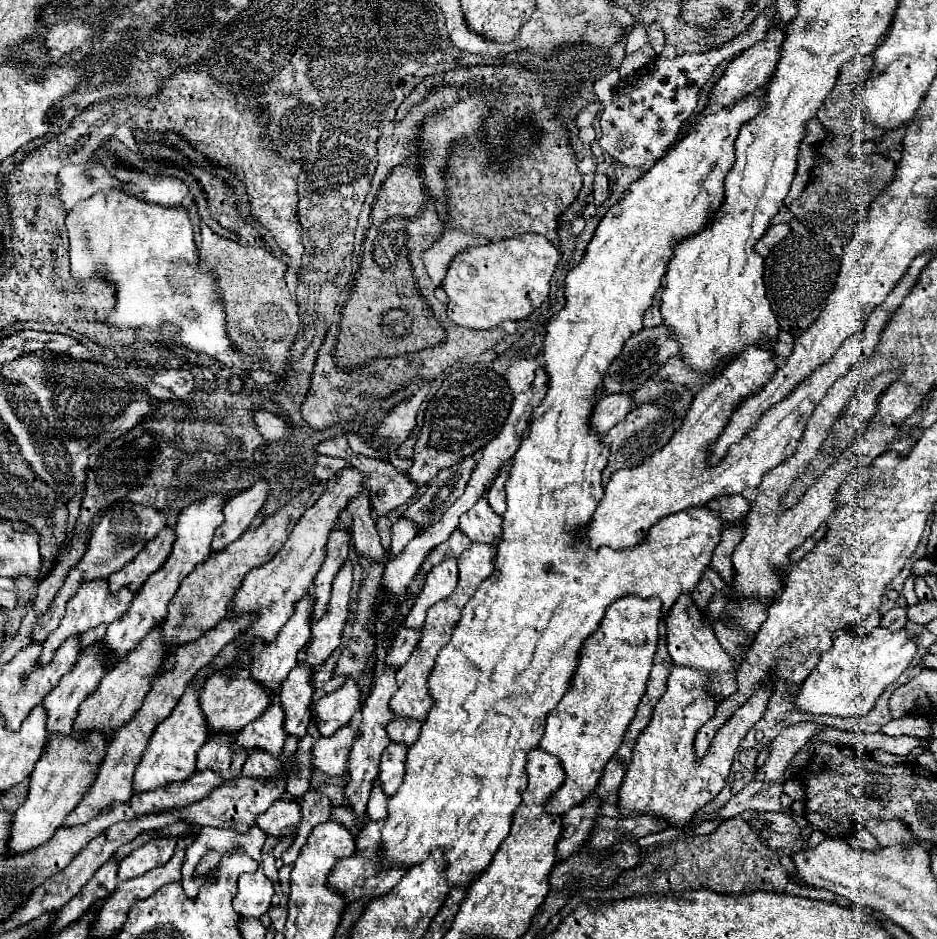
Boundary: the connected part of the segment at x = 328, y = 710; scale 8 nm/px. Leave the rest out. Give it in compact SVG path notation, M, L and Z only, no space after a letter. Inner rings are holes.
M347 679L337 691L321 699L313 699L311 717L317 721L317 731L321 737L333 735L339 727L347 725L353 713L361 707L361 691L355 681Z

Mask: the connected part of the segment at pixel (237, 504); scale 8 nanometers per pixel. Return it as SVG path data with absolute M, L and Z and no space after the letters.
M257 481L251 489L243 491L241 495L233 497L223 505L225 521L219 525L219 529L215 529L211 541L211 553L225 549L229 543L237 541L249 529L259 509L263 507L267 493L269 493L269 485L265 481Z

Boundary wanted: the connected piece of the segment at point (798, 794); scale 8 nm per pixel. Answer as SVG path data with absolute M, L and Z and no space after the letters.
M787 780L783 792L794 800L804 800L805 798L803 785L797 780Z

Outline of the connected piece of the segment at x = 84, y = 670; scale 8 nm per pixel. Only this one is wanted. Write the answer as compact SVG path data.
M99 643L87 647L83 657L79 657L77 665L67 675L63 675L59 685L43 699L43 707L47 713L47 725L45 725L45 729L49 733L47 739L51 739L51 735L65 735L65 737L71 735L71 725L75 721L75 713L77 713L79 705L85 701L87 695L91 695L97 689L99 681L107 673L105 669L99 669L99 665L95 665L95 649L99 649Z

